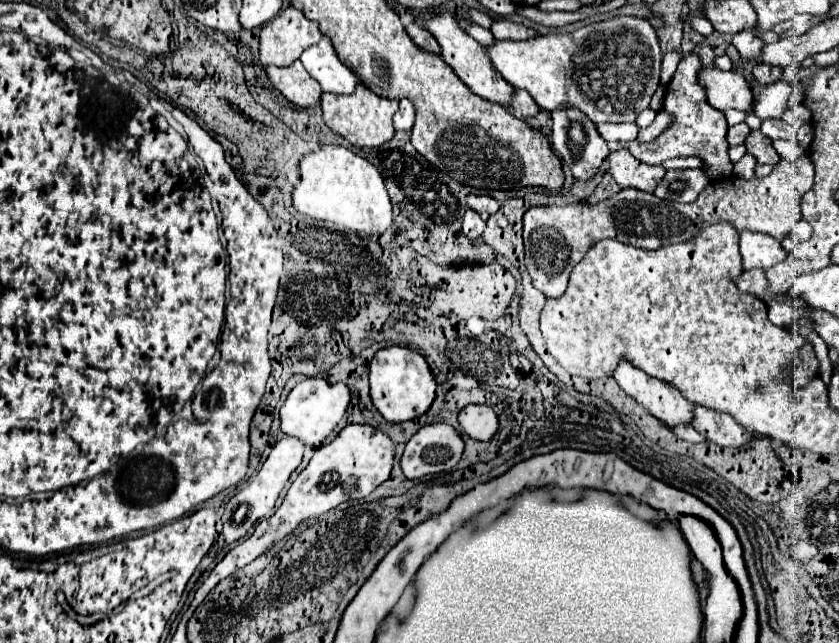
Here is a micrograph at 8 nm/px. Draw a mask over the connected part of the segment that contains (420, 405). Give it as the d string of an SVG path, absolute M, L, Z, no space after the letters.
M386 347L376 353L370 365L370 395L374 407L386 421L402 423L424 415L436 399L436 379L426 359L408 347Z

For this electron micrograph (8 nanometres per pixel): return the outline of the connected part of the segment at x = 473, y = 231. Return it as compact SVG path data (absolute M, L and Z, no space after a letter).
M468 209L464 215L464 235L468 239L478 239L482 235L484 227L486 227L486 223L482 221L482 217L476 211Z

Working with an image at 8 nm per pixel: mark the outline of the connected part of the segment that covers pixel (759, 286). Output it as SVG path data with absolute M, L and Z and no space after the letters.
M752 269L752 271L744 271L738 279L736 279L736 287L740 291L758 295L766 289L766 277L762 273L762 269Z

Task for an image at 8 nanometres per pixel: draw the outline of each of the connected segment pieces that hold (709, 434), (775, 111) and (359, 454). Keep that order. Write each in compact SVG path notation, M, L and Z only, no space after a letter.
M696 405L694 409L694 421L692 427L696 431L700 431L708 441L718 443L720 447L746 447L754 435L750 431L746 431L740 423L736 423L732 419L732 415L722 413L722 411L714 411L702 405Z
M782 83L782 85L770 85L770 87L760 87L754 89L758 91L758 97L760 101L756 101L754 105L754 115L760 117L762 121L764 119L774 119L774 117L780 117L784 113L784 105L788 103L788 99L794 95L794 87L788 85L788 83Z
M346 425L330 445L326 445L314 453L308 467L296 477L296 481L288 489L280 509L266 521L260 521L256 525L254 533L246 541L242 541L238 547L234 547L212 569L208 579L198 587L196 597L190 605L190 611L194 611L202 603L202 599L210 593L210 589L214 589L222 579L230 577L232 573L236 573L238 569L242 569L244 565L248 565L250 561L260 557L270 545L274 545L282 537L290 535L304 519L318 517L344 501L368 497L380 483L384 483L390 477L392 463L394 463L394 443L386 433L382 433L380 429L370 427L370 425Z

